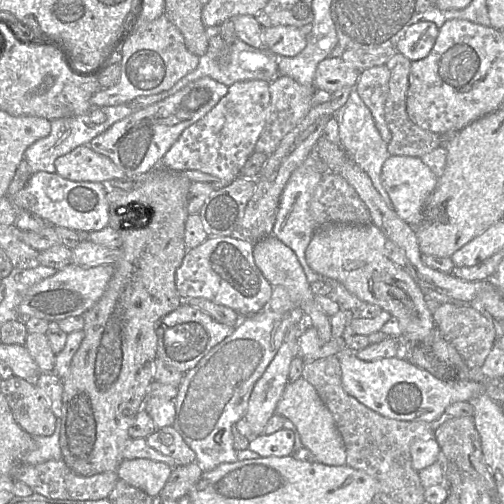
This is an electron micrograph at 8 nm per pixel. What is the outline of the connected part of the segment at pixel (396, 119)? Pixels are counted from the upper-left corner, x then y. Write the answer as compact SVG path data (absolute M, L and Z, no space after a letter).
M396 52L385 64L390 71L389 92L385 103L385 120L392 138L388 143L388 152L391 156L419 157L432 152L443 145L443 136L418 127L410 119L406 99L409 87L411 61L399 52Z

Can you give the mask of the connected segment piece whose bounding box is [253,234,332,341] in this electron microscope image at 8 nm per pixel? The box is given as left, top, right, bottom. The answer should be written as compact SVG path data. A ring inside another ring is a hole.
M272 234L254 243L253 256L257 267L270 284L285 288L296 307L305 314L305 318L308 320L309 325L317 330L322 340L329 341L332 338L330 317L317 304L315 295L310 288L311 284L308 282L295 253Z

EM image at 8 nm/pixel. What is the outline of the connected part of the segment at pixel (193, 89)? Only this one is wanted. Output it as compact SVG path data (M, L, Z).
M203 77L193 81L174 95L142 108L114 123L109 129L95 137L89 143L90 148L96 153L111 159L125 173L126 178L139 177L147 174L160 165L163 157L177 141L182 132L204 117L227 94L228 88L228 86L210 77Z

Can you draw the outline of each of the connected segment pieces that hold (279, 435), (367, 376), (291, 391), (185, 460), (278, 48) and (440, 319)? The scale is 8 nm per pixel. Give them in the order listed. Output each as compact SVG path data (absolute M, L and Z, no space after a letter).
M282 428L279 431L266 435L255 436L250 440L249 449L258 453L261 457L282 457L293 454L295 434L289 429Z
M345 347L336 355L341 366L343 389L360 403L381 416L403 421L441 422L446 408L459 401L471 401L482 395L486 386L471 380L445 382L409 360L398 356L373 361L357 358Z
M303 377L288 382L277 404L276 413L296 426L303 446L311 451L317 462L329 466L346 465L346 448L335 420L314 386Z
M173 426L157 429L146 438L147 444L163 455L173 458L177 466L196 462L196 453Z
M294 26L262 27L262 39L276 56L294 57L307 45L306 35Z
M457 303L439 305L433 309L433 317L436 330L454 346L470 368L484 364L496 340L495 328L491 321L473 307Z

